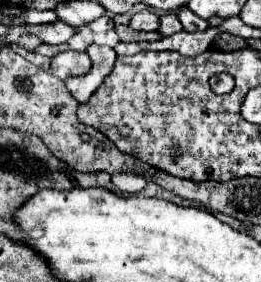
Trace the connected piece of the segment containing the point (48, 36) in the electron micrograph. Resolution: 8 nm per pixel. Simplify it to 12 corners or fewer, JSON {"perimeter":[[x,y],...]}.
{"perimeter":[[63,23],[25,25],[29,35],[59,45],[77,33]]}

